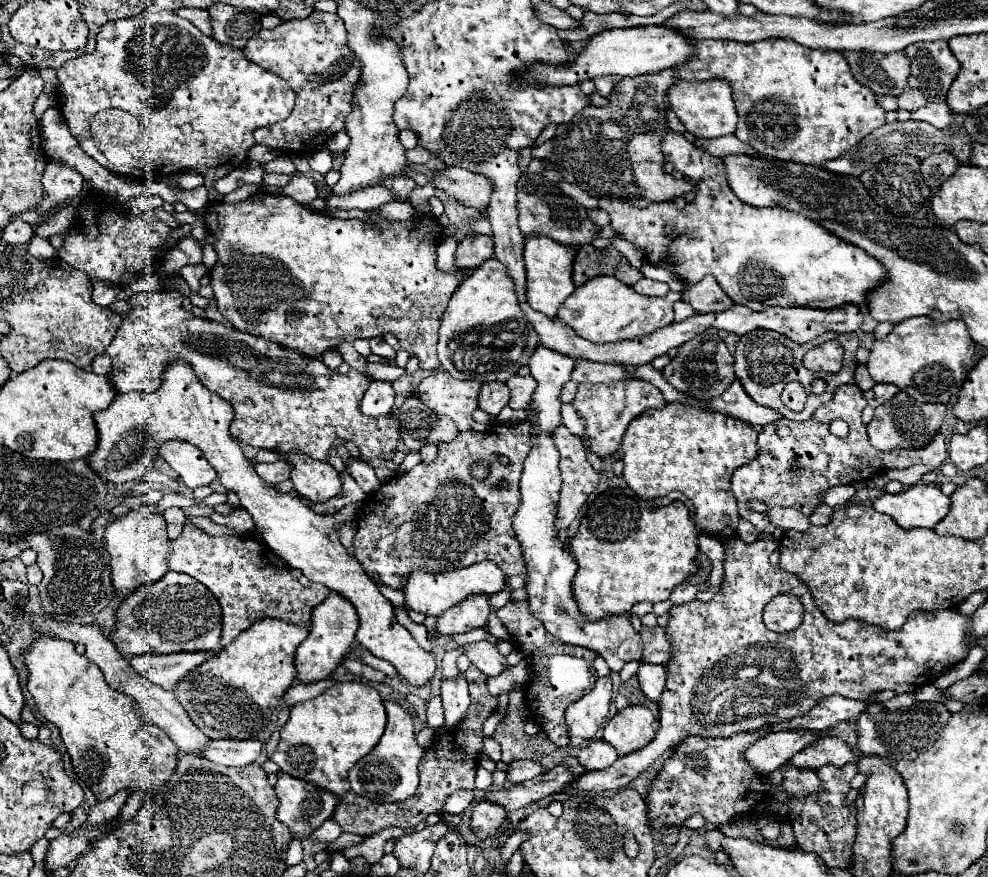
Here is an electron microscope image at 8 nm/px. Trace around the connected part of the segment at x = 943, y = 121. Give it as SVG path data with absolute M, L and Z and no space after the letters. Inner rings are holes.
M928 103L926 107L914 111L912 119L926 121L938 129L946 129L954 123L954 113L948 109L946 103Z

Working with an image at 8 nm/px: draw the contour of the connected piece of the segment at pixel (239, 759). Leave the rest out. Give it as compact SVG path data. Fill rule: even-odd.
M216 739L210 741L198 755L220 765L228 767L244 767L248 763L254 763L262 751L262 741L258 739Z

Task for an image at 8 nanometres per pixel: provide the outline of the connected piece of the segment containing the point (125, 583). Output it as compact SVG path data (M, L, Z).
M148 505L134 509L128 515L110 523L104 531L104 541L112 557L110 559L112 585L122 599L126 599L136 587L146 587L160 581L160 577L164 577L164 573L170 571L168 569L170 539L166 535L166 523L164 517L154 515Z

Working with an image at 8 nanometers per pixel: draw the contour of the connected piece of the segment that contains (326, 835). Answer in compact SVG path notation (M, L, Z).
M328 819L328 821L320 827L320 831L316 831L314 837L310 837L310 841L326 841L326 843L332 843L332 841L336 841L336 839L340 837L340 833L342 833L342 827L340 827L336 821Z

